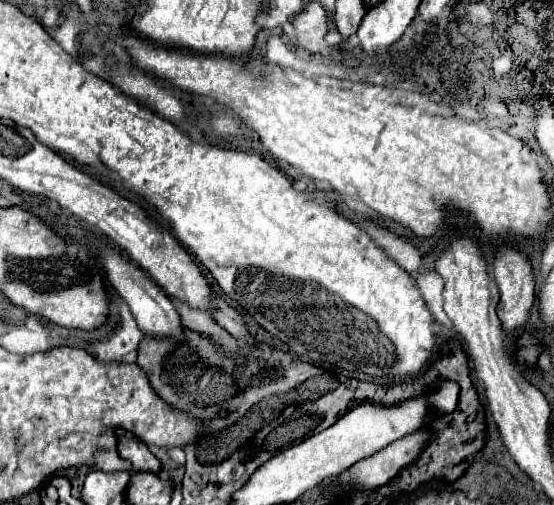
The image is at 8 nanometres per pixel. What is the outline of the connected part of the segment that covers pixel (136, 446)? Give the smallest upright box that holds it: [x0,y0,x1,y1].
[118,431,160,475]

